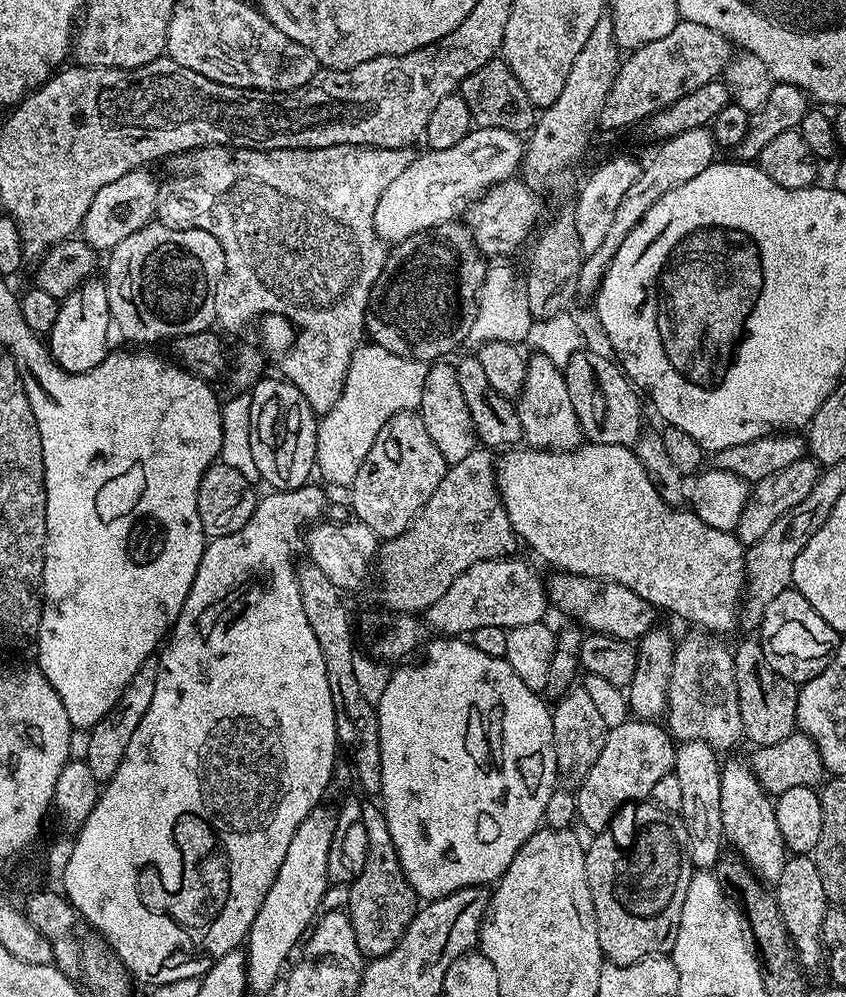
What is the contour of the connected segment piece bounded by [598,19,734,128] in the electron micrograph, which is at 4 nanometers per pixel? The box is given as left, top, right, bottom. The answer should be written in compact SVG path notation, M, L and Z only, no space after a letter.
M679 19L666 34L666 38L658 38L658 42L646 42L646 46L633 48L620 61L620 72L614 78L614 86L610 86L610 94L606 94L606 102L598 117L598 124L604 128L628 128L631 124L639 125L646 117L653 116L658 110L670 106L670 102L678 102L690 90L698 90L698 86L706 86L706 82L717 79L733 59L734 45L727 36L718 30L710 30L710 26L701 26L699 22Z

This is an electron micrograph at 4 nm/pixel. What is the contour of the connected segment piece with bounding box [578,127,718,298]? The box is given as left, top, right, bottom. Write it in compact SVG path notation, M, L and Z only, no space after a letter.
M711 127L682 130L682 134L674 134L674 138L663 141L657 148L660 149L653 154L649 164L643 165L636 184L630 186L626 198L622 198L622 202L618 202L618 210L614 210L614 223L606 233L602 246L598 246L598 250L587 253L581 259L580 273L578 274L578 293L581 297L595 297L596 289L600 287L600 277L604 275L609 262L614 258L618 246L622 246L626 234L630 234L630 230L634 230L634 226L638 226L638 222L642 222L646 210L650 210L650 206L654 206L654 202L658 202L658 198L662 198L662 194L674 190L674 186L682 186L682 182L690 182L690 178L702 174L702 170L709 168L718 155L717 146L712 140Z

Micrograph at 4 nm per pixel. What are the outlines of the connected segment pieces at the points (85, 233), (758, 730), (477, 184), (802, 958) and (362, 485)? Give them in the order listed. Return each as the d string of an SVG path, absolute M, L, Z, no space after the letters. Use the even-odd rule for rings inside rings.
M135 168L133 172L122 174L122 178L114 178L110 186L102 186L102 190L94 194L94 200L90 202L90 208L80 223L82 238L91 248L110 250L118 246L122 238L130 238L134 230L145 228L155 217L158 191L155 178L148 172L151 171Z
M753 638L753 640L744 640L740 645L735 645L732 661L734 662L734 670L736 671L736 681L738 682L738 710L742 714L742 726L744 727L745 737L747 737L749 741L752 739L754 742L753 745L762 748L770 746L774 742L782 742L782 738L790 738L790 734L797 731L796 711L798 710L798 684L794 681L788 681L770 666L770 663L766 660L766 654L763 653L763 646L759 639Z
M473 127L465 137L446 150L424 150L424 153L413 155L410 166L386 186L382 198L378 198L378 206L374 210L374 230L381 240L389 245L401 244L406 238L418 234L427 228L446 224L457 219L456 216L465 211L477 196L484 195L496 184L513 179L521 171L526 144L517 133L505 128Z
M808 854L789 855L788 861L782 866L782 874L774 886L776 905L782 914L782 922L796 948L796 959L806 970L821 967L826 956L823 940L820 939L822 918L826 918L829 910L826 886L822 886L822 874L818 874L815 859Z
M419 411L395 412L386 426L378 430L378 438L374 438L374 446L370 446L370 454L366 462L362 462L358 478L350 485L351 515L370 526L381 541L402 534L419 516L430 494L438 490L438 482L448 473L448 465L427 434Z

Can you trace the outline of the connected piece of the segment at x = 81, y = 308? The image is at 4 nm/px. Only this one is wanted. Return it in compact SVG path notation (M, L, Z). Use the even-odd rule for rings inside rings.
M89 278L79 284L69 296L60 301L58 318L46 343L52 359L63 372L89 372L104 361L110 351L108 328L113 327L112 315L108 309L108 285L103 279Z

